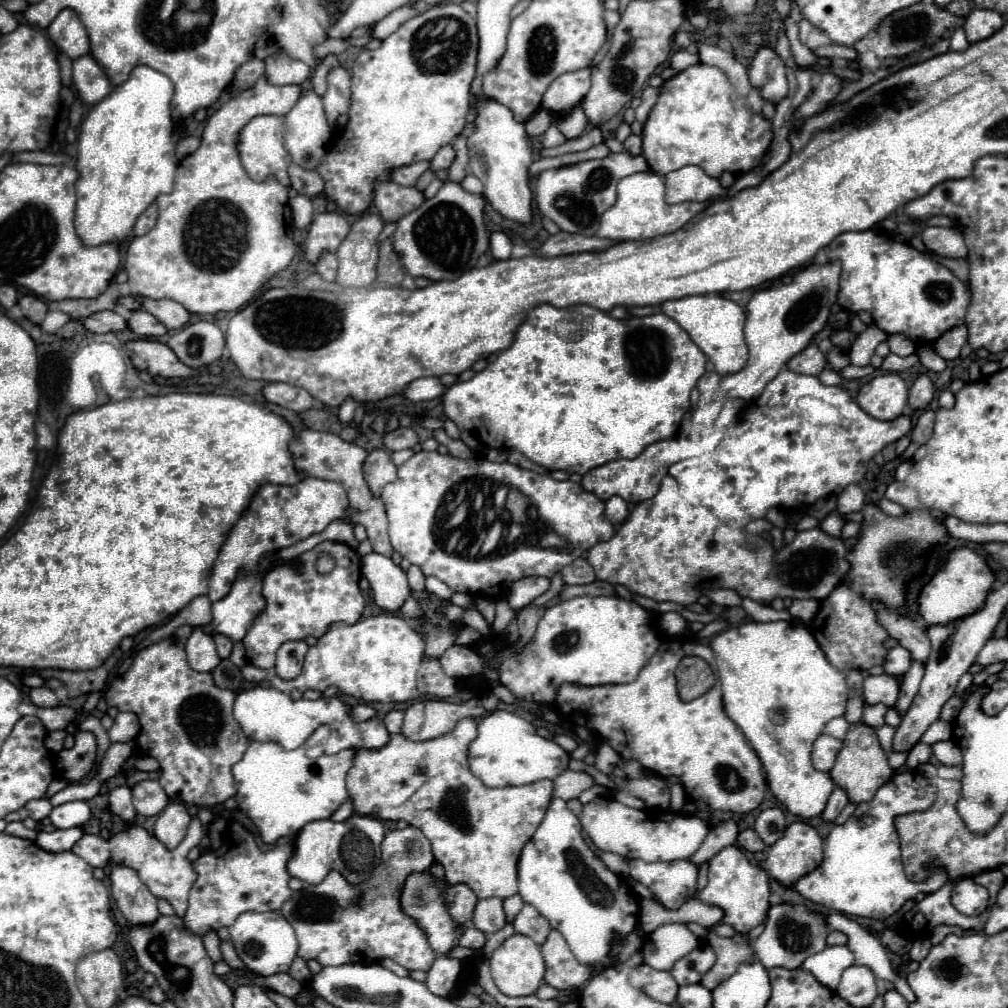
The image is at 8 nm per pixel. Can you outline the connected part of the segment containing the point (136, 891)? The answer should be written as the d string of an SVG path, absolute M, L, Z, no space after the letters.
M114 865L110 881L112 881L112 897L130 925L134 927L150 925L160 917L158 899L138 879L134 869Z

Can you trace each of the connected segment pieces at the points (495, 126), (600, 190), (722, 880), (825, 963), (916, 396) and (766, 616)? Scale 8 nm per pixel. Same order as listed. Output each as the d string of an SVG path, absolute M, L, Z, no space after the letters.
M486 99L478 103L476 131L468 137L468 153L468 171L484 183L484 197L494 207L494 211L516 223L530 223L532 191L528 169L532 165L532 143L524 131L524 125L514 121L508 107Z
M642 155L624 159L602 159L602 161L582 161L576 165L566 165L558 169L548 169L538 175L536 181L536 205L544 217L554 221L566 233L596 235L600 225L600 215L616 203L616 185L622 177L638 171L648 171Z
M732 845L722 849L708 861L708 885L696 893L696 899L722 907L722 923L732 925L738 933L748 933L766 919L766 907L770 907L768 875L764 869L752 865L740 847Z
M826 947L824 951L810 955L806 963L802 963L802 969L810 971L822 985L834 991L842 971L850 965L854 965L854 955L848 947Z
M920 375L916 379L916 383L912 385L912 389L910 389L908 405L912 407L912 411L926 409L928 403L932 401L932 397L934 397L934 385L932 385L932 381L928 379L928 375Z
M742 599L740 607L748 613L750 619L754 621L778 621L778 619L786 619L786 621L792 621L792 615L782 609L782 611L774 611L770 605L762 605L762 603L756 603L752 599Z

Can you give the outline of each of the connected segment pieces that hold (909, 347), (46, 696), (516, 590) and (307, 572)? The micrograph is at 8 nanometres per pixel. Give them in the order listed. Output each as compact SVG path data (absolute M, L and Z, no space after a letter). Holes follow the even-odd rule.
M890 335L888 345L890 345L890 351L900 357L914 353L914 343L910 339L906 339L906 335Z
M38 687L38 689L32 689L30 691L30 701L36 705L36 707L58 707L60 701L56 697L56 693L48 687Z
M526 577L526 579L518 579L512 587L510 587L510 595L508 595L508 603L514 611L530 605L538 595L542 595L546 589L550 587L550 579L548 577Z
M322 541L314 549L298 555L292 565L278 565L266 573L262 585L262 597L266 609L260 611L246 637L242 639L246 647L246 659L254 667L270 669L274 667L276 651L286 641L316 637L320 639L332 623L354 625L364 611L364 597L358 587L360 579L360 555L344 543ZM320 553L330 553L336 559L336 567L328 575L316 571L316 557Z

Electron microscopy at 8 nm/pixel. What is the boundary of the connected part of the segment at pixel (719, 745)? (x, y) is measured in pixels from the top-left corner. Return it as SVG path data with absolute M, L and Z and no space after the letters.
M672 639L658 647L636 681L594 687L564 683L558 687L554 703L564 717L600 735L620 757L634 759L656 775L678 777L690 799L704 801L710 809L750 813L766 793L762 763L736 723L726 717L720 687L690 703L678 697L674 671L686 655L702 657L710 667L716 667L712 649L706 643Z

